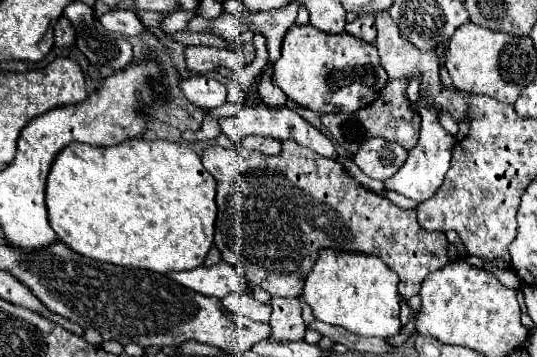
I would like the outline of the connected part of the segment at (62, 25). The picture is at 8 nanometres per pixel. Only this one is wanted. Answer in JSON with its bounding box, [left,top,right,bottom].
[54,16,74,48]

